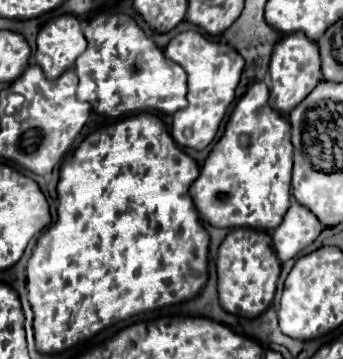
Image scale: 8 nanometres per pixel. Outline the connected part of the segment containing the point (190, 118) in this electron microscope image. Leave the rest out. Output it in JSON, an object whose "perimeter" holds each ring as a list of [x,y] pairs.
{"perimeter":[[[192,30],[176,34],[164,54],[168,60],[180,64],[188,74],[188,106],[174,114],[172,138],[184,148],[204,150],[214,140],[224,114],[234,100],[234,92],[246,62],[232,46],[210,42]]]}

